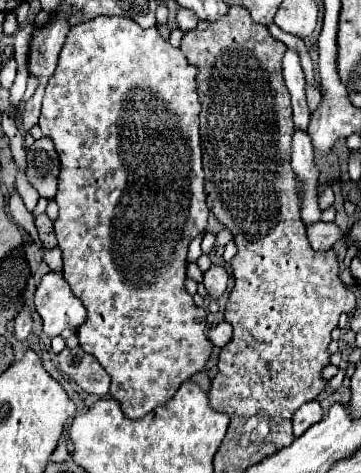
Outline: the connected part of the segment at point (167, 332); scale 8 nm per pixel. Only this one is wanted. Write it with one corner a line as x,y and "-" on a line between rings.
97,17
93,21
75,25
69,29
65,45
59,55
59,63
55,73
49,77
45,87
39,127
45,137
55,143
55,149
61,159
59,173
59,189
55,201
59,205
59,217
55,219
55,235
59,247
63,251
63,277
69,283
73,295
81,299
87,309
85,325
77,329
79,347
85,353
93,355
103,369
111,375
111,395
121,403
125,415
129,419
145,417
155,407
167,403
179,385
187,381
193,373
201,371
211,355
211,341
205,337
207,315
205,309
193,303
193,297
185,289
185,267
187,267
187,247
189,243
205,231
209,207
205,203
203,191
203,167
201,167
201,143
199,143
199,101
197,101
197,67
189,65
185,55
171,47
161,35
157,27
143,29
135,21
125,17

